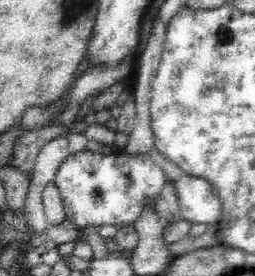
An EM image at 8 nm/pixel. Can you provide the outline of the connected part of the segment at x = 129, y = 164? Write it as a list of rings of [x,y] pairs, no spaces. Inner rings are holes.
[[[117,150],[111,154],[99,151],[76,152],[68,156],[56,172],[53,184],[59,189],[67,220],[78,229],[135,224],[145,212],[147,203],[155,203],[166,184],[165,173],[149,153],[132,154]]]

